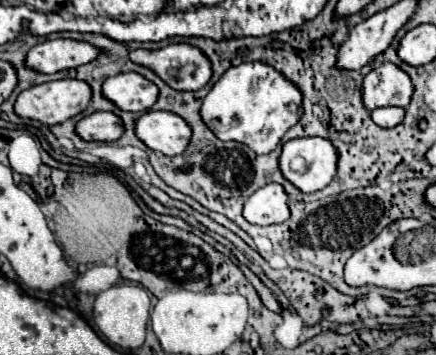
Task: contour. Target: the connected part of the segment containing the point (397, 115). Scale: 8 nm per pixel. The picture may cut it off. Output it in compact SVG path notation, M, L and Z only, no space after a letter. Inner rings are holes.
M382 107L372 111L372 121L380 127L396 127L404 119L402 107Z

